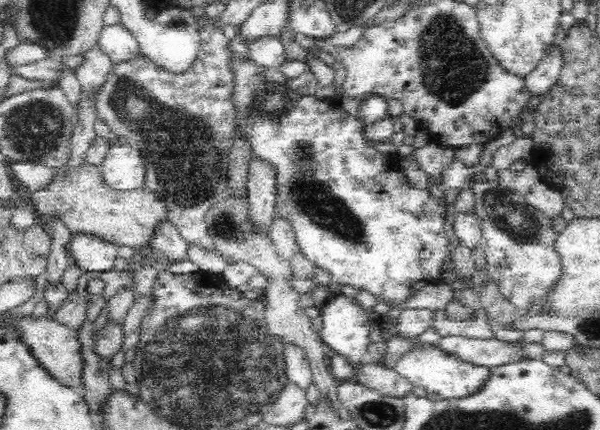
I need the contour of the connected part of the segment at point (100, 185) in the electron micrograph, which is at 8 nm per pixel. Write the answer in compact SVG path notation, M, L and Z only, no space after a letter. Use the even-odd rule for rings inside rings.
M80 165L78 169L70 169L70 171L63 171L63 169L54 168L54 183L46 189L46 191L38 191L38 193L31 194L30 200L34 206L35 213L40 213L46 216L48 212L56 212L60 214L60 218L66 222L66 226L76 235L94 235L96 237L111 241L117 247L128 245L134 248L137 252L142 247L151 247L156 231L164 225L169 223L168 215L169 208L164 200L156 196L156 192L148 187L133 189L127 192L119 192L112 189L102 175L102 169L94 165Z

